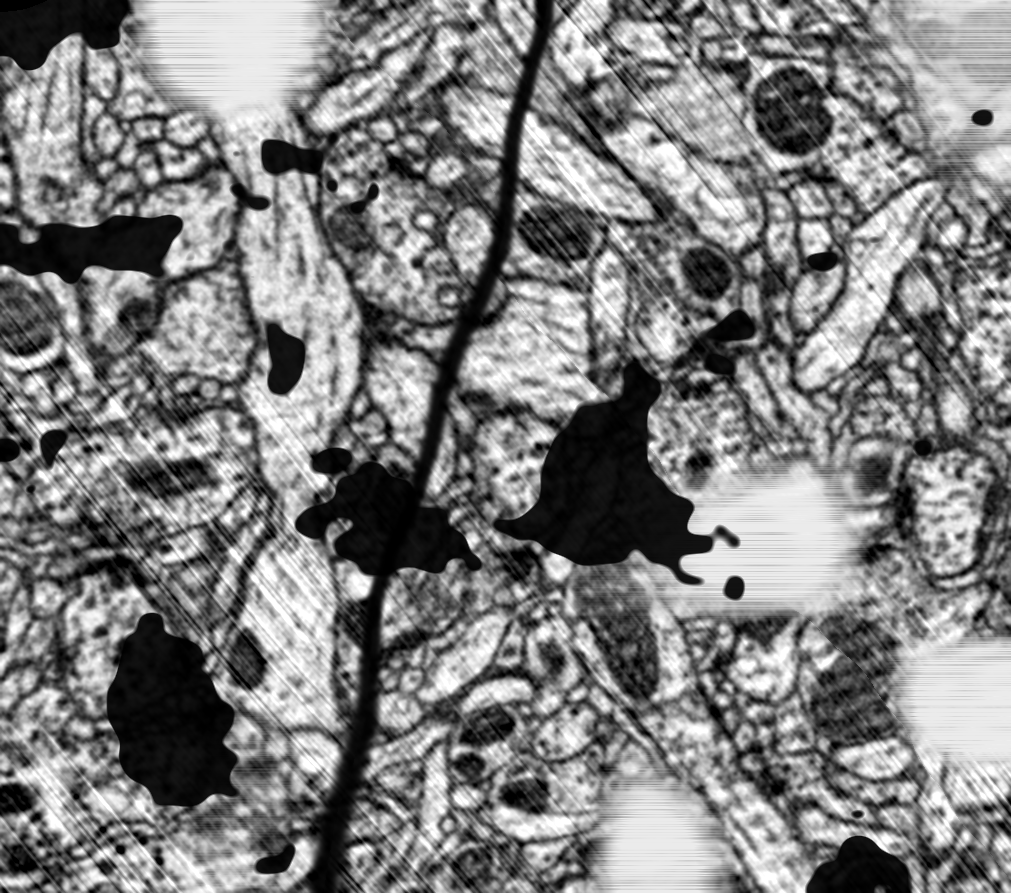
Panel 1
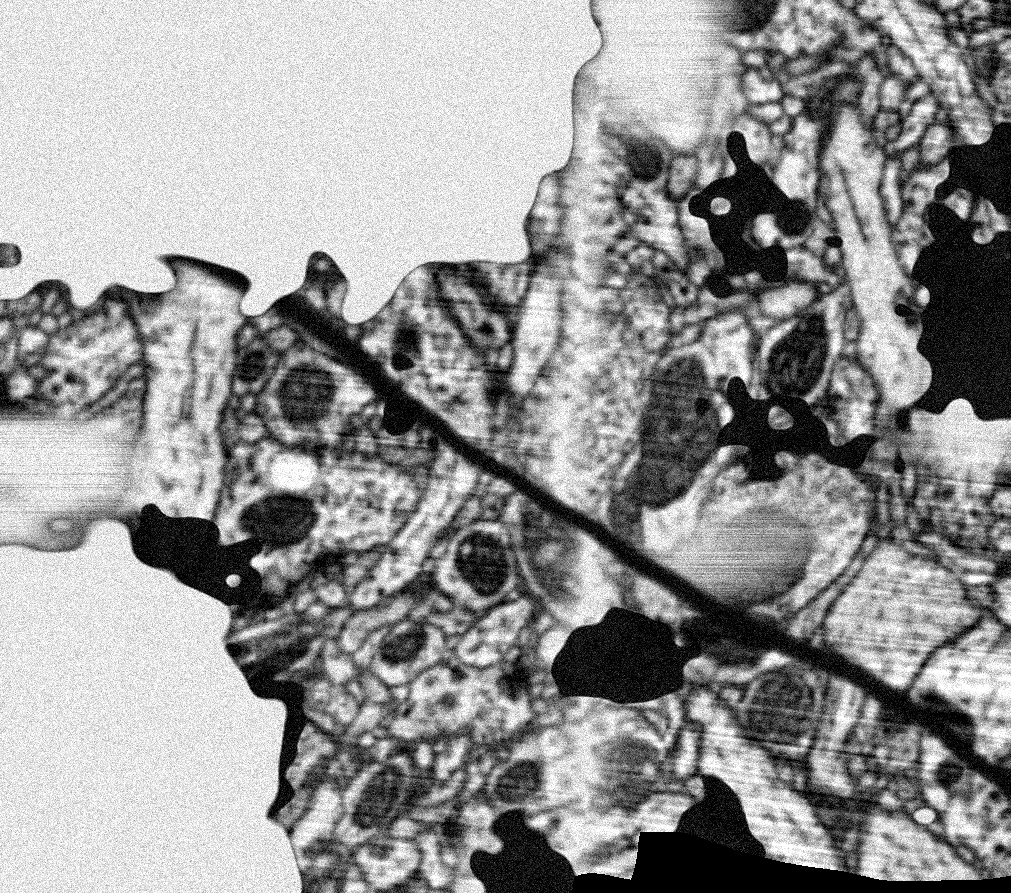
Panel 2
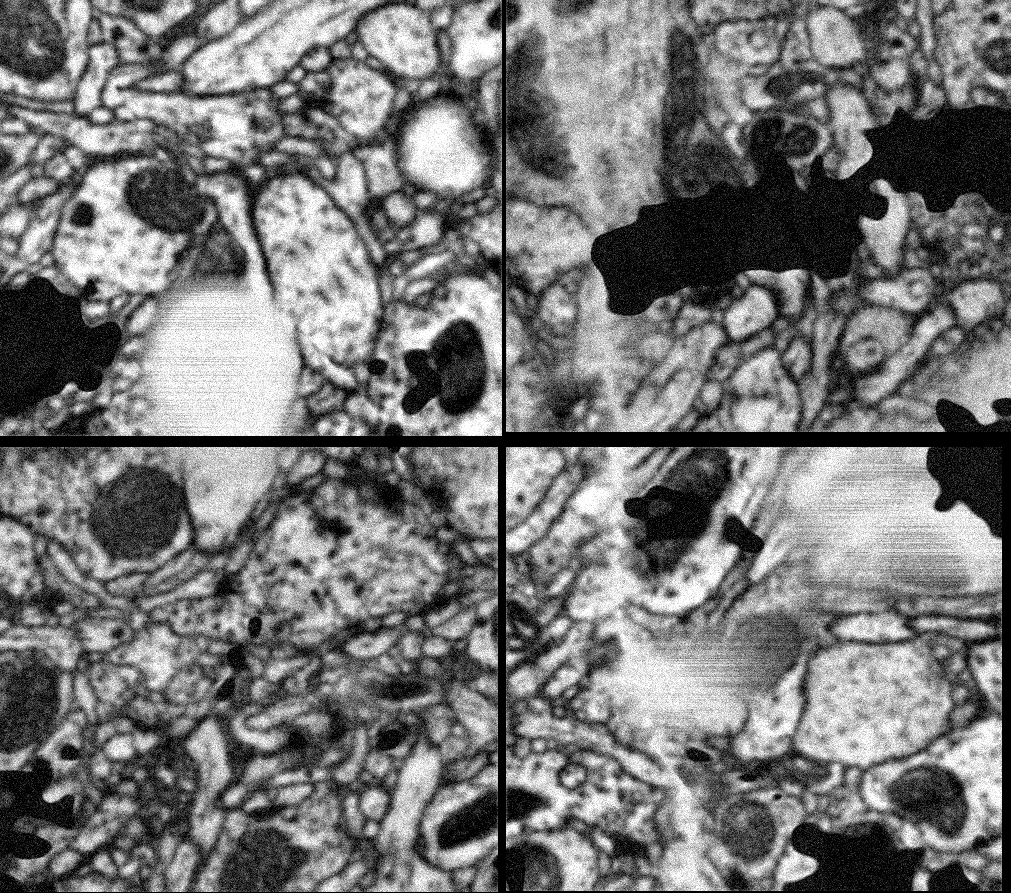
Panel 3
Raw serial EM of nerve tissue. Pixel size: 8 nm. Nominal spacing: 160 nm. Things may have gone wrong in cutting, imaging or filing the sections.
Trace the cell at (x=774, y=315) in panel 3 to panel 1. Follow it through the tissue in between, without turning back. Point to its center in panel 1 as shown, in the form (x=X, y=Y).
(x=815, y=238)

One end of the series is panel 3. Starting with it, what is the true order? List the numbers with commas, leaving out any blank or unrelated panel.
3, 2, 1

